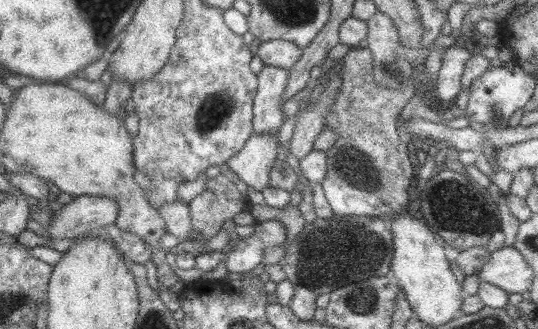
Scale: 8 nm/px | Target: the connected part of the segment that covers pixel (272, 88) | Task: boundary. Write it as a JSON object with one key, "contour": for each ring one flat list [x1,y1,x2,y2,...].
{"contour":[[264,66,257,73,257,91,253,103,253,132,278,133,288,118,282,111,282,95,287,85,289,71,274,66]]}

